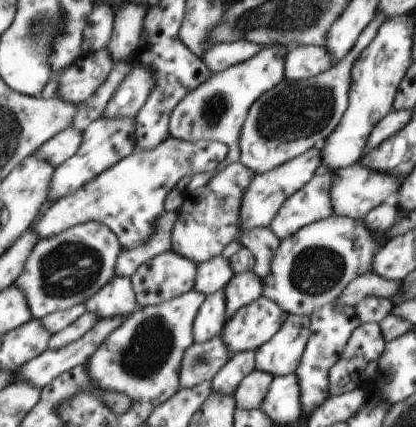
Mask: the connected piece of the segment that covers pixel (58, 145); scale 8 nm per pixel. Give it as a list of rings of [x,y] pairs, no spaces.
[[[69,127],[41,145],[35,153],[40,159],[45,159],[50,165],[58,167],[79,150],[81,143],[82,132]]]

